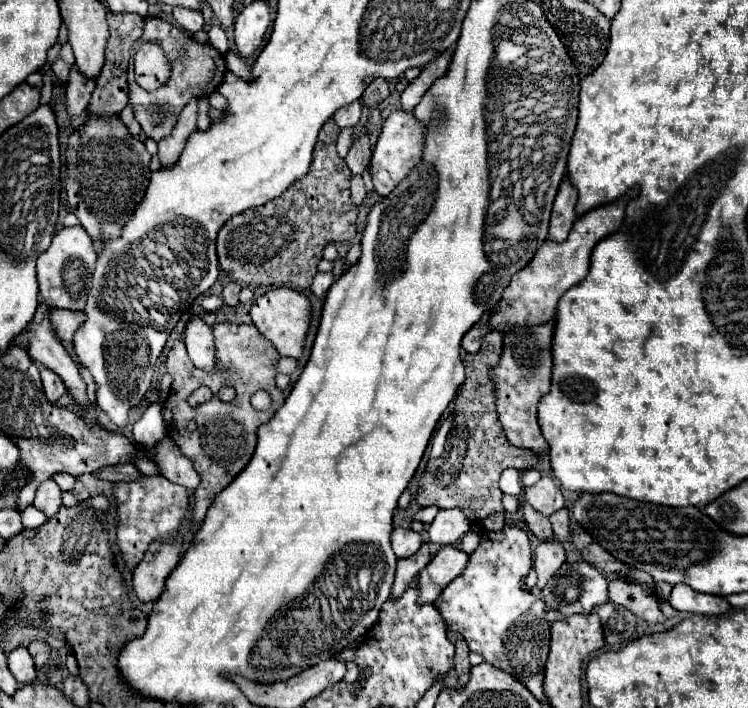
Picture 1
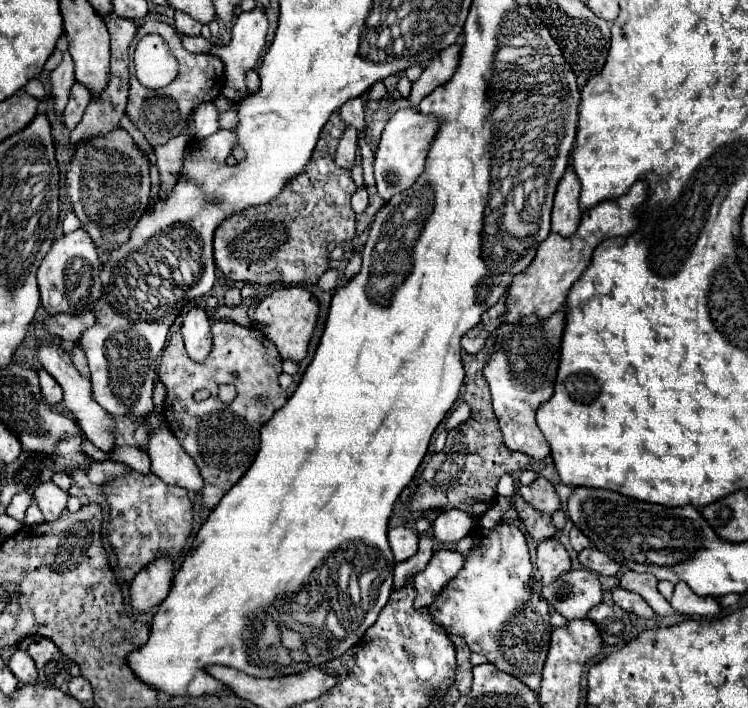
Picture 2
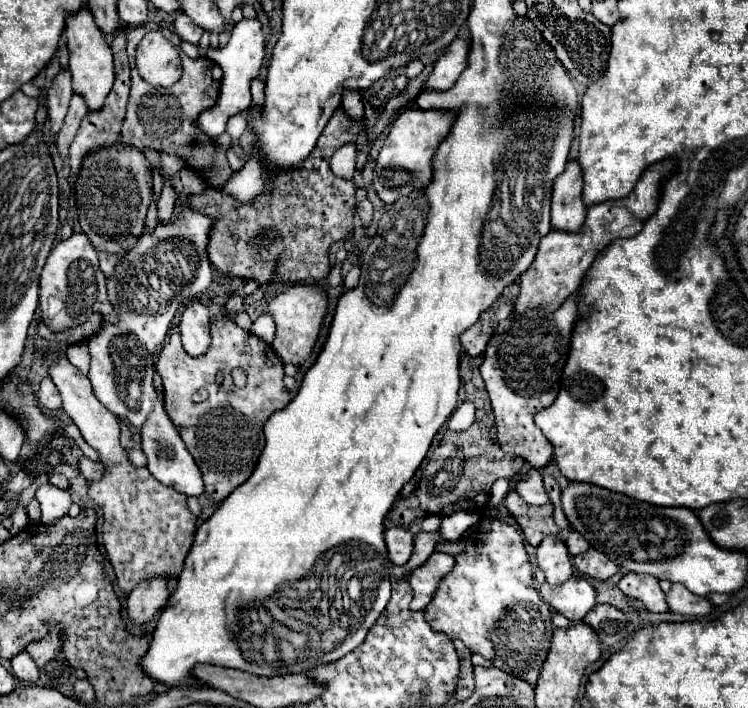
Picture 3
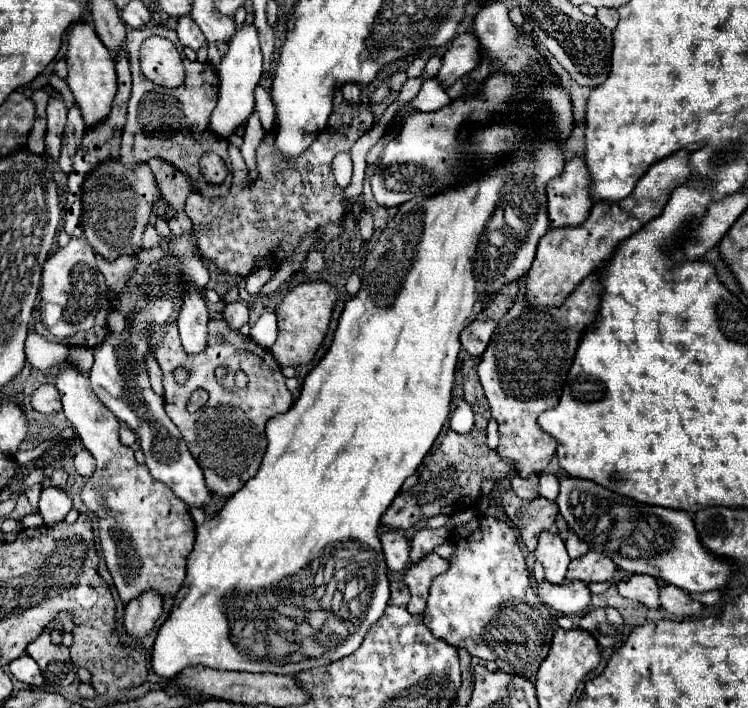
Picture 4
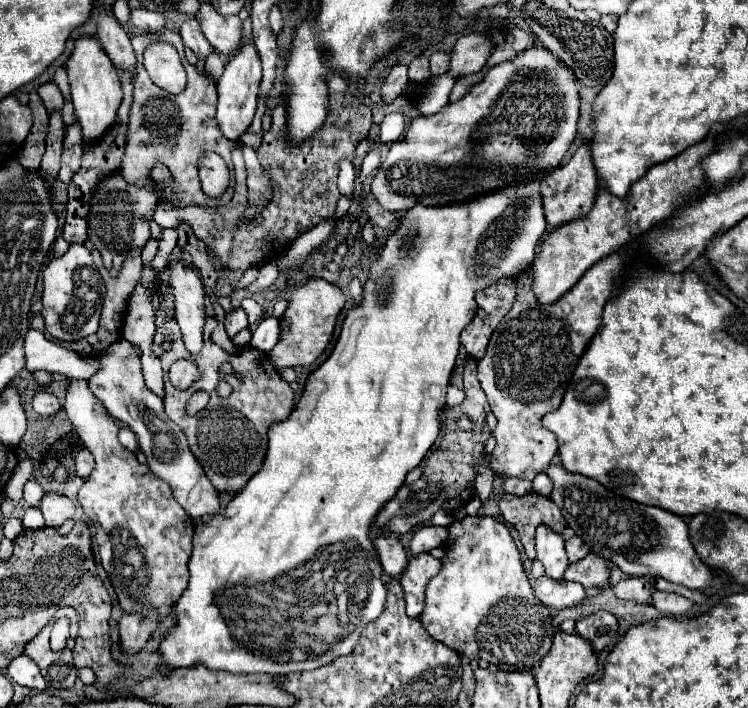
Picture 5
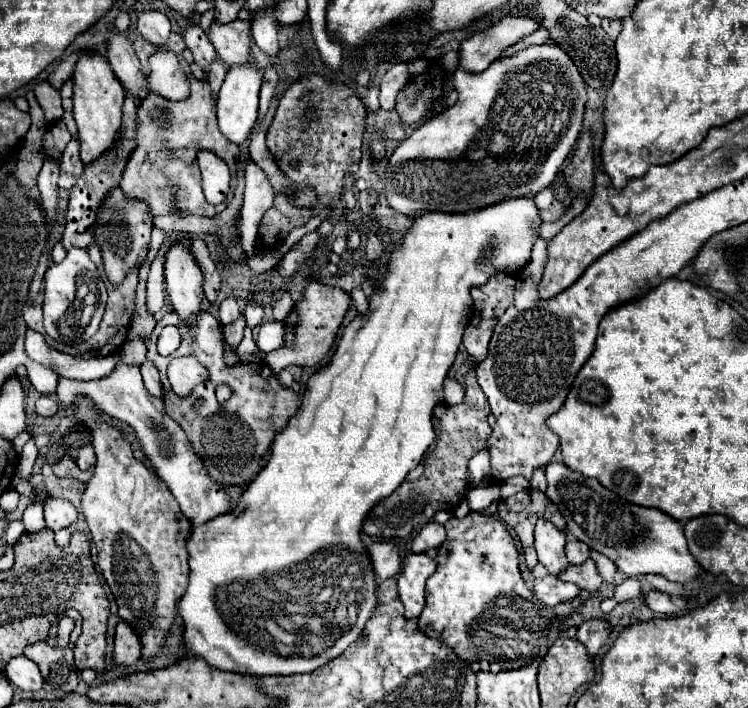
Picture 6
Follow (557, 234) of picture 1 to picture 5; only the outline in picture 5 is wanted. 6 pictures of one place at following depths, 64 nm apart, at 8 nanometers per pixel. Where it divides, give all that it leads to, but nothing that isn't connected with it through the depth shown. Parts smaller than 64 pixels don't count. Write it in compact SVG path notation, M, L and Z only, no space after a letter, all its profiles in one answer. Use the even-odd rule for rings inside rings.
M580 146L576 154L564 164L558 166L544 182L542 182L542 198L544 198L544 214L550 228L562 226L566 222L574 222L584 218L594 206L594 198L598 194L598 176L594 172L594 164L590 158L590 148Z

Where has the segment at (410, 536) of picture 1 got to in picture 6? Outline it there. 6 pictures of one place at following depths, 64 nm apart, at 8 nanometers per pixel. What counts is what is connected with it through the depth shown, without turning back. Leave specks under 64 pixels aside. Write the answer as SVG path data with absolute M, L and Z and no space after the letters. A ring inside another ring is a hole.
M372 542L368 546L368 552L372 556L372 564L374 564L374 572L376 572L378 580L392 578L392 576L400 574L402 556L400 556L400 550L394 544L390 544L390 542Z

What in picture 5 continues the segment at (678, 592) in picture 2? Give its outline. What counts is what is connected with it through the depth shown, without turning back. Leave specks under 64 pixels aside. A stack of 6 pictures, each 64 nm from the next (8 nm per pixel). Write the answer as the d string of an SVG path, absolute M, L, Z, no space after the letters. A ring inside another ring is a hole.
M656 590L654 592L654 604L656 610L660 610L662 614L672 614L672 616L684 616L694 608L694 602L690 602L688 598L674 594L674 592L662 592Z

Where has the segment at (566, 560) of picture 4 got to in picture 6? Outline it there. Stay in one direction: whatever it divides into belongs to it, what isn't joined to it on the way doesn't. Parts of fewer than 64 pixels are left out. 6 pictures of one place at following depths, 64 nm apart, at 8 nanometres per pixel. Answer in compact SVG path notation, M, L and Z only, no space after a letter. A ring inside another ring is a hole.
M540 520L536 524L534 538L536 538L534 548L538 554L538 562L542 562L546 566L548 574L558 576L560 570L568 568L568 560L564 554L564 544L566 544L564 530L558 530L548 520Z

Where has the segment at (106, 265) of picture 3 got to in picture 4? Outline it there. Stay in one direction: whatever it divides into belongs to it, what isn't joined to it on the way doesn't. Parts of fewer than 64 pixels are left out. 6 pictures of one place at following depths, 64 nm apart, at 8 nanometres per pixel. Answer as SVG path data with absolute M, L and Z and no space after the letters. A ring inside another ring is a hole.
M96 254L96 260L98 260L98 268L100 272L104 274L106 278L106 284L108 284L108 296L112 298L116 292L122 290L124 282L128 280L130 272L132 272L132 256L122 256L120 260L104 260L104 256Z

